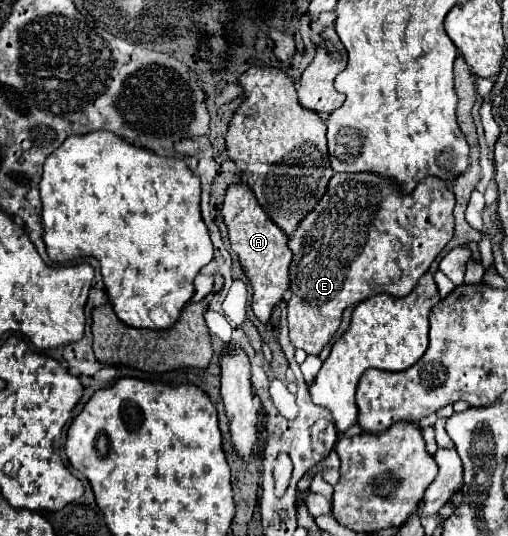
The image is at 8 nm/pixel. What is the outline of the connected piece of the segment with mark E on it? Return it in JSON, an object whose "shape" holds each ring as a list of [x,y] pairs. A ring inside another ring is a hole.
{"shape":[[[373,172],[335,174],[329,180],[323,198],[301,220],[301,224],[289,238],[289,248],[293,252],[289,272],[291,300],[287,304],[291,344],[305,350],[307,354],[319,354],[337,332],[341,324],[341,314],[347,306],[383,292],[393,296],[407,296],[415,288],[417,280],[429,270],[429,264],[451,240],[453,208],[455,194],[437,176],[423,178],[413,192],[405,194],[393,178],[377,176]]]}

